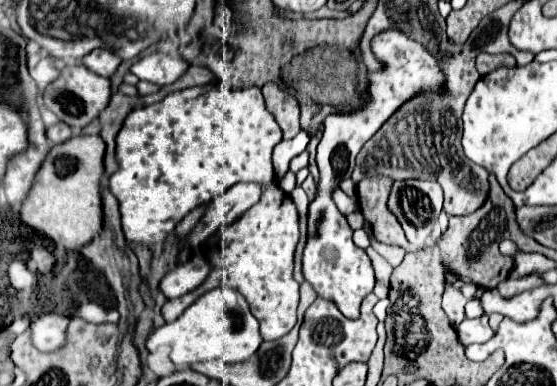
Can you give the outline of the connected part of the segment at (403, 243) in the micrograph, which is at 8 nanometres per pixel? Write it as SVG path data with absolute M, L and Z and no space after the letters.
M385 176L361 180L357 184L359 206L361 206L365 220L371 222L377 240L385 240L389 244L399 244L399 247L407 250L408 242L403 234L403 228L395 220L395 216L387 210L387 196L389 196L391 182L393 180L385 178Z

